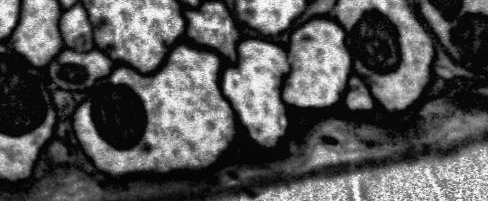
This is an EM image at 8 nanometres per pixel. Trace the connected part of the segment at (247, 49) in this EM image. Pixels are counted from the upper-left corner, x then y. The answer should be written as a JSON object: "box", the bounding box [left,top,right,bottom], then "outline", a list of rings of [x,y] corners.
{"box":[222,38,288,148],"outline":[[[246,38],[238,42],[238,64],[227,67],[222,73],[222,94],[228,98],[248,136],[260,148],[274,148],[286,134],[288,118],[280,92],[288,70],[284,48],[260,38]]]}

